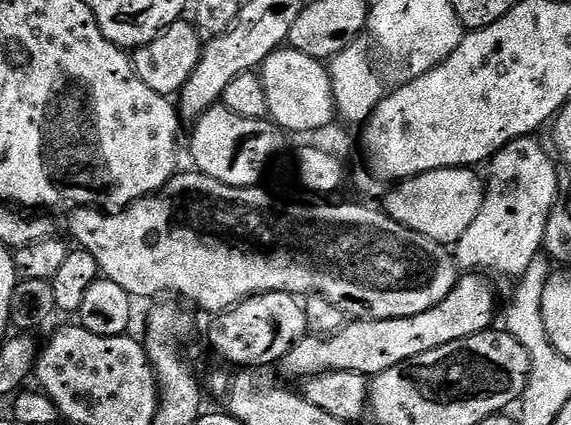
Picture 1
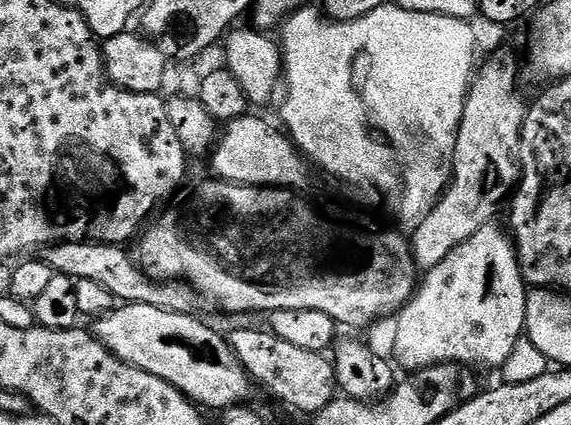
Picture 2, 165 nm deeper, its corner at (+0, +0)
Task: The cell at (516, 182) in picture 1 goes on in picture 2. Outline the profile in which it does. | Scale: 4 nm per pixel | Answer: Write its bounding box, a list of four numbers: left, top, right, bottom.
[392,222,529,370]

